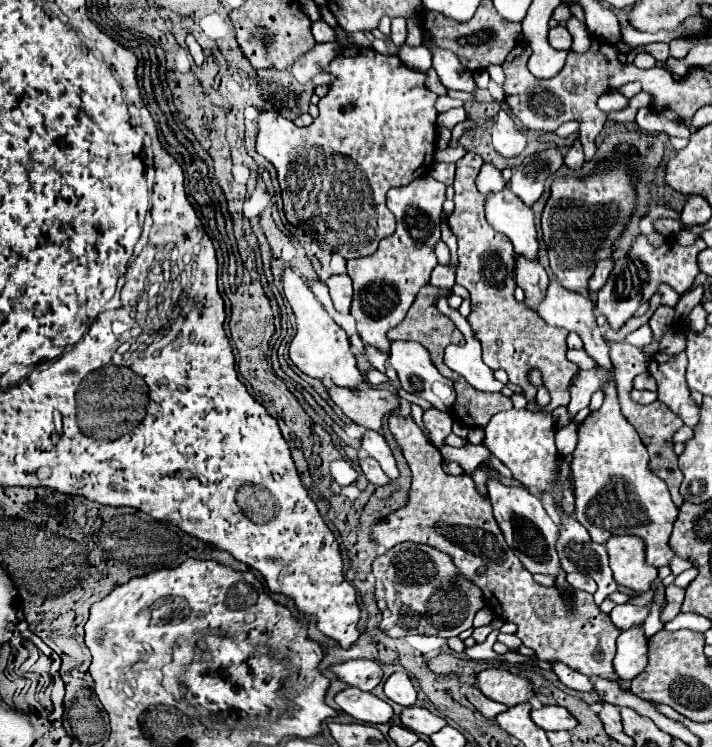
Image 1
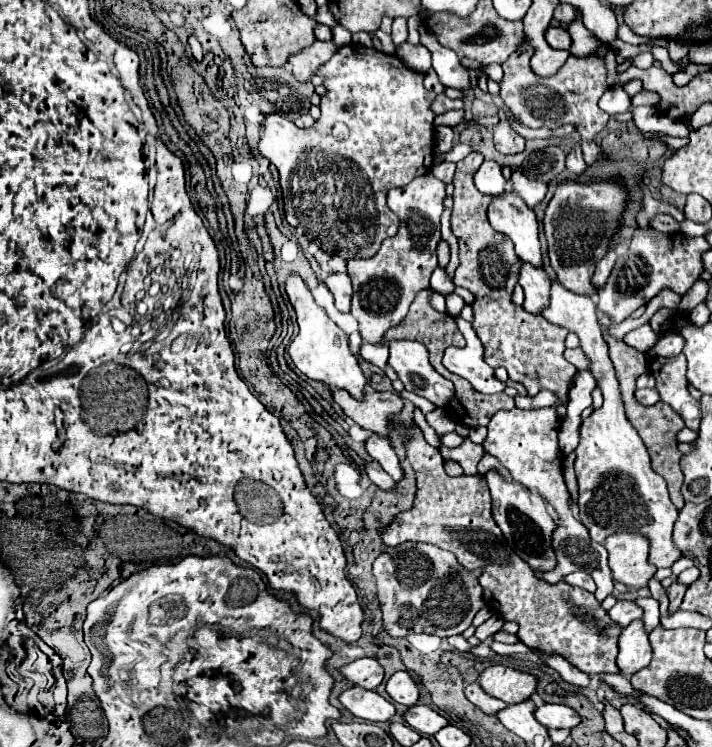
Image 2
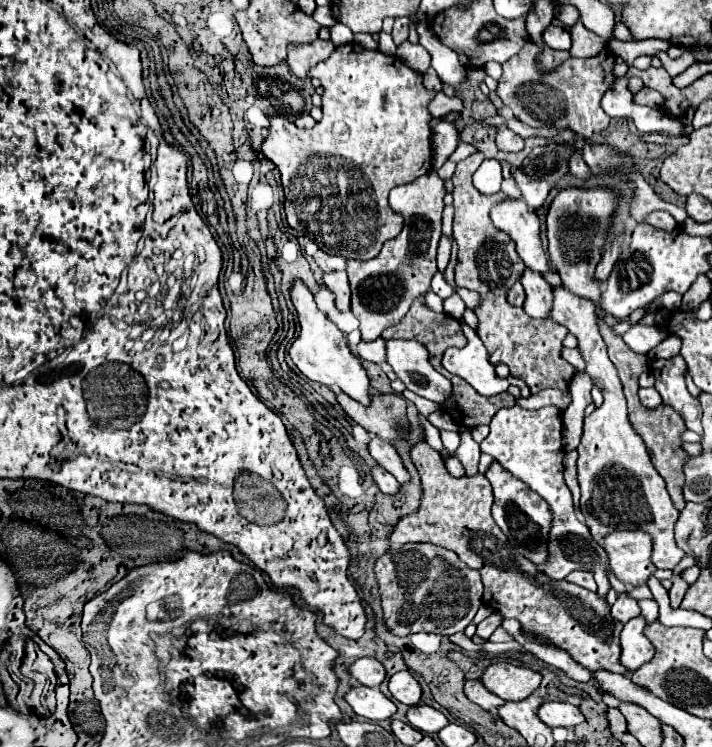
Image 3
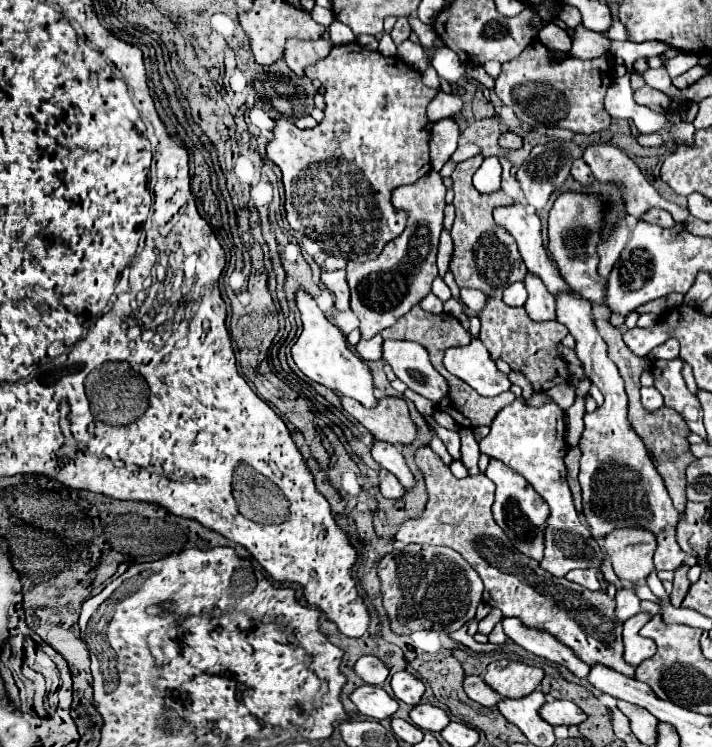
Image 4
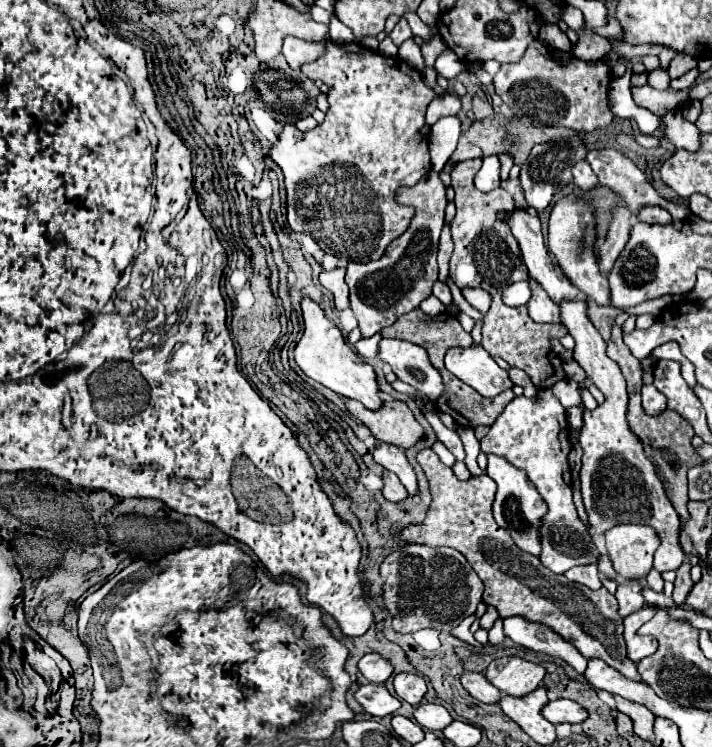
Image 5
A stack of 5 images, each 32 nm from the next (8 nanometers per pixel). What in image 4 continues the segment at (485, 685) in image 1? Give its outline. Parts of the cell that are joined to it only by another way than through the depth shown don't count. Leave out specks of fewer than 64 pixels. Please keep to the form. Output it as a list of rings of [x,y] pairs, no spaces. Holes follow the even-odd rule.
[[[496,660],[486,668],[484,680],[504,698],[524,698],[534,692],[544,678],[544,670],[518,660]]]

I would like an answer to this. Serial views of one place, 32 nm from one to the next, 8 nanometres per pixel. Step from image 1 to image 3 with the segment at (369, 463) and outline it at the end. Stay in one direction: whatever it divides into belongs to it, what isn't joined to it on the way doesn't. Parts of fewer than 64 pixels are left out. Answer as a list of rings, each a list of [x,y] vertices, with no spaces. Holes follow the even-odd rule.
[[[380,466],[372,468],[372,478],[374,478],[374,482],[376,482],[376,486],[380,488],[382,494],[394,496],[394,494],[400,492],[400,482],[392,474],[388,474],[384,468],[380,468]]]

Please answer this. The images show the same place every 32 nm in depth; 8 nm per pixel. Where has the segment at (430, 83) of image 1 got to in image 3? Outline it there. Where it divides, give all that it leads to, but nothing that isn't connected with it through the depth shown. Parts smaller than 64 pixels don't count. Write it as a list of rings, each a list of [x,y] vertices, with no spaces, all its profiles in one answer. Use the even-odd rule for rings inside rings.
[[[428,68],[428,70],[424,72],[424,84],[426,84],[430,90],[436,90],[436,92],[442,90],[442,82],[440,82],[440,78],[438,78],[438,74],[436,74],[434,68]]]

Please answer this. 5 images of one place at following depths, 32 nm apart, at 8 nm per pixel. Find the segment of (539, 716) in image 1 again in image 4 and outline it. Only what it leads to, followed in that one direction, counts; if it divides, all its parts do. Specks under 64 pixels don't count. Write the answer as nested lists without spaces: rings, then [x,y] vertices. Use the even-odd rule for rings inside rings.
[[[570,700],[546,702],[540,710],[540,716],[552,726],[560,726],[560,724],[572,726],[572,724],[582,724],[586,720],[586,714],[580,710],[580,706],[576,706]]]

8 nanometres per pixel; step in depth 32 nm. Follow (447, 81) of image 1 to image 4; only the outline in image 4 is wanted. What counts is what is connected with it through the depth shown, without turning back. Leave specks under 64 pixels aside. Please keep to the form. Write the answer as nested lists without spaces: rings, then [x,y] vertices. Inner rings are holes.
[[[408,16],[408,22],[412,26],[412,32],[420,38],[420,44],[426,48],[432,48],[434,38],[436,38],[436,32],[432,30],[432,26],[420,22],[420,18],[416,18],[416,16]],[[446,46],[444,48],[438,48],[434,52],[432,66],[438,72],[438,76],[444,78],[444,80],[448,80],[450,84],[456,84],[458,78],[466,72],[466,68],[460,62],[460,58],[456,58],[456,54],[452,54],[452,50],[448,50]]]

